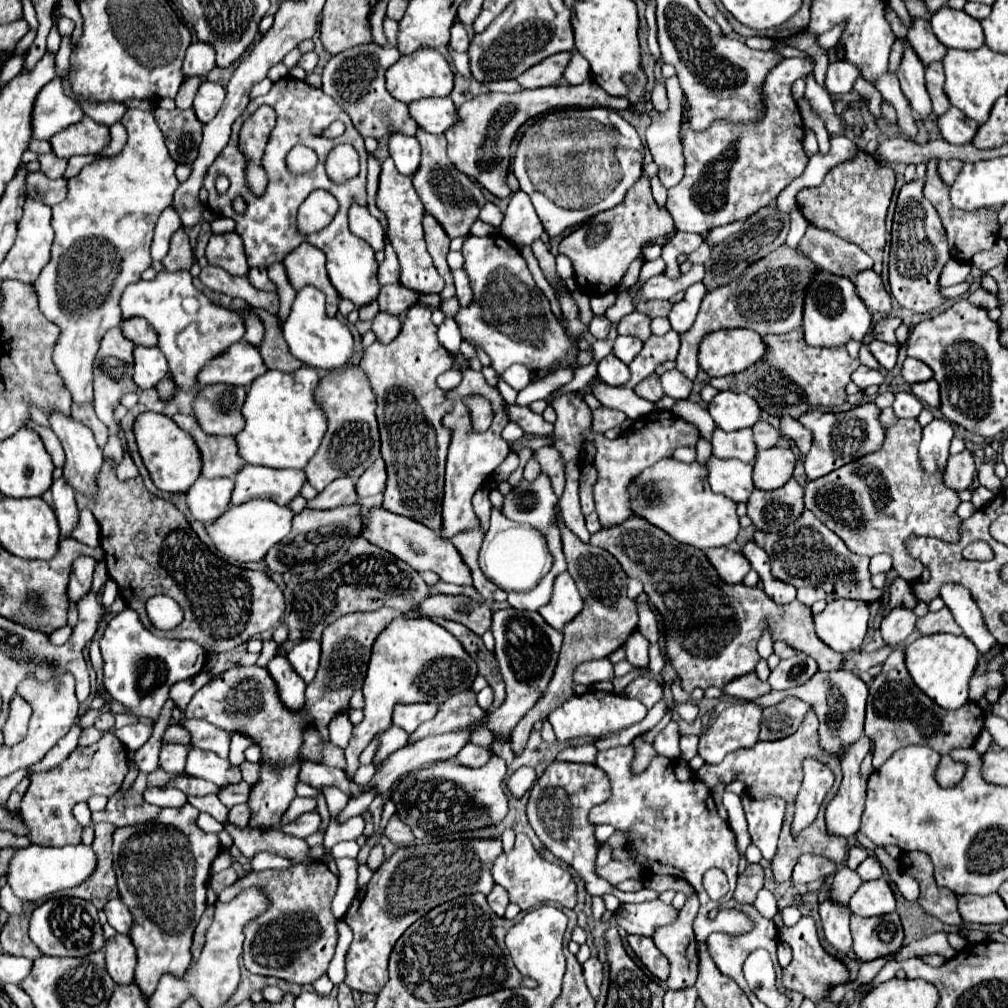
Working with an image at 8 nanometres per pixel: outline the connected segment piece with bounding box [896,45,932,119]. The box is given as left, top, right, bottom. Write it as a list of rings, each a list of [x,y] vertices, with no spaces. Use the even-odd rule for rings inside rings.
[[[906,45],[904,59],[902,59],[896,73],[898,73],[900,85],[902,85],[902,93],[910,101],[912,111],[918,115],[918,119],[924,119],[924,117],[928,117],[932,113],[932,101],[930,101],[930,95],[926,91],[924,65],[914,55],[916,53]]]

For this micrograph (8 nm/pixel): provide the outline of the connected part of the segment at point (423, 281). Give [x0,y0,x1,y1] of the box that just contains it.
[376,157,444,293]

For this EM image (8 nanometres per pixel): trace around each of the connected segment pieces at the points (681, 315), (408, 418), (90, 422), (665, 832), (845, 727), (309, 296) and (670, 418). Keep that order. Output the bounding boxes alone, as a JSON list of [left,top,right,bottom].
[[668,283,706,333],[360,303,452,531],[72,403,108,447],[590,744,740,941],[754,671,868,755],[282,287,354,371],[582,411,700,527]]

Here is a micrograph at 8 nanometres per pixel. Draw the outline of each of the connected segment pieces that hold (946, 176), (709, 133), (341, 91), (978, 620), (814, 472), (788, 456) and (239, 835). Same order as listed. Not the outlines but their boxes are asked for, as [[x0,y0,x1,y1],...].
[[924,159,998,263],[666,59,812,235],[322,41,418,137],[940,583,996,653],[800,403,886,479],[754,447,796,491],[226,823,314,863]]

